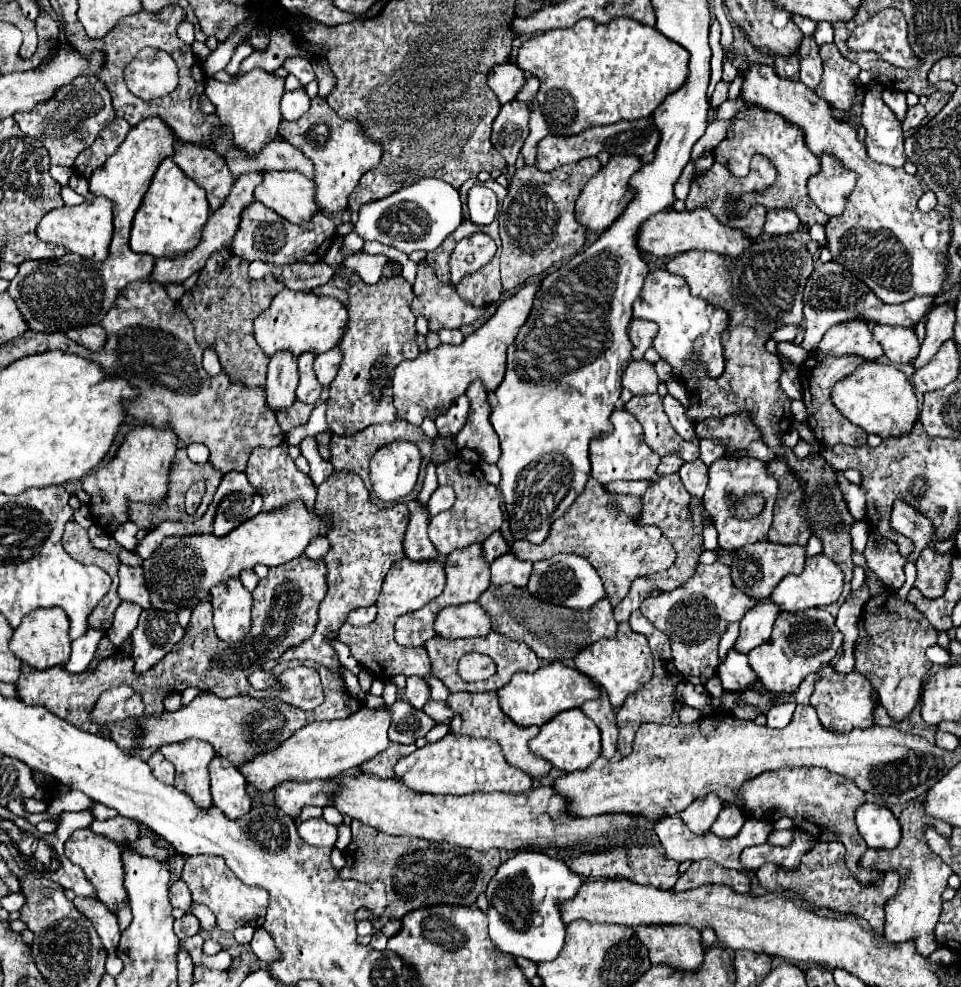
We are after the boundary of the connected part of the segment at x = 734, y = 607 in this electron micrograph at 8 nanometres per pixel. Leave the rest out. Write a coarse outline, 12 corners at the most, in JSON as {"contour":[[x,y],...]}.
{"contour":[[727,565],[693,577],[641,613],[669,635],[673,665],[705,685],[729,623],[757,601]]}

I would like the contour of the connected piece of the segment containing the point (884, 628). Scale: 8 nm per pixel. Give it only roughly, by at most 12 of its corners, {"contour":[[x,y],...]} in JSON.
{"contour":[[895,591],[863,607],[855,669],[895,723],[931,669],[935,627]]}

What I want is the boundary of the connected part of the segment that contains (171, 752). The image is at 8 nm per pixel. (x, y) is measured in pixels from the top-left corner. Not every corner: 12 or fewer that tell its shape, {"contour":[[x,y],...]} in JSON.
{"contour":[[199,739],[161,747],[175,765],[175,787],[199,809],[213,803],[207,765],[213,747]]}

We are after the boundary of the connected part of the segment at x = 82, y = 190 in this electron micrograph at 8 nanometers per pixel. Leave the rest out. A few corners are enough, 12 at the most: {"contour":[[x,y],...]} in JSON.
{"contour":[[79,173],[71,175],[67,183],[73,191],[87,197],[89,183]]}

